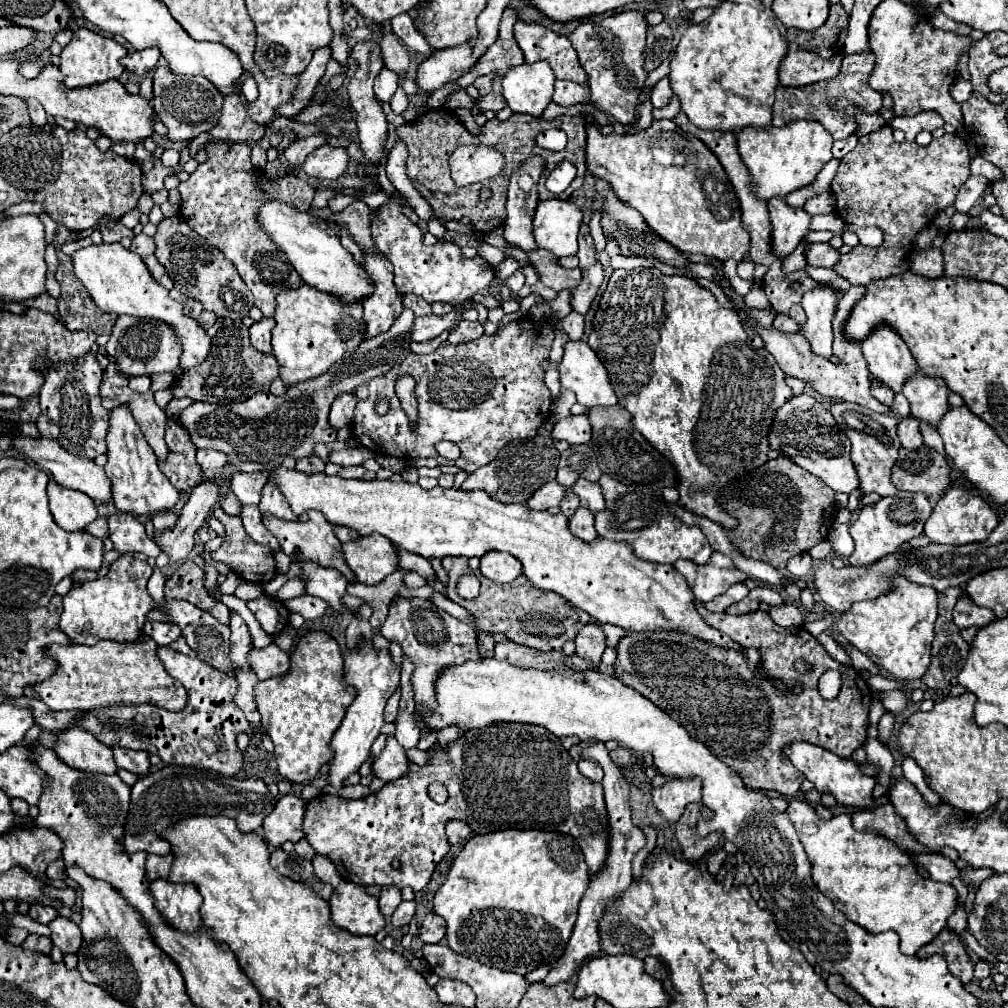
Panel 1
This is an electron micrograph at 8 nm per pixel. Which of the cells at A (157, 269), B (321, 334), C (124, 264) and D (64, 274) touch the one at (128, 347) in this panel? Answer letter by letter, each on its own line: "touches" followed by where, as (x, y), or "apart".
A: apart
B: apart
C: touches (165, 323)
D: touches (113, 325)

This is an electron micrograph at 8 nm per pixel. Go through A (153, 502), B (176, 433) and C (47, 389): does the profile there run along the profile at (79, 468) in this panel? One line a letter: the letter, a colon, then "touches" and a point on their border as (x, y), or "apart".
A: touches (109, 481)
B: apart
C: touches (66, 449)

